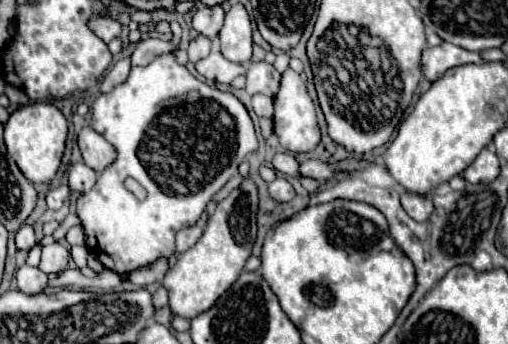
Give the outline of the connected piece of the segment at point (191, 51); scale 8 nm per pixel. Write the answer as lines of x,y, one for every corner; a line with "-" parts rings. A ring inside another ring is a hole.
196,36
192,42
190,42
190,46
188,46
188,56
190,56
190,60
192,62
198,62
198,60
202,60
202,58
206,58
206,54
210,52
210,48
212,48
212,44
214,44
214,40
212,38
206,38
206,36

